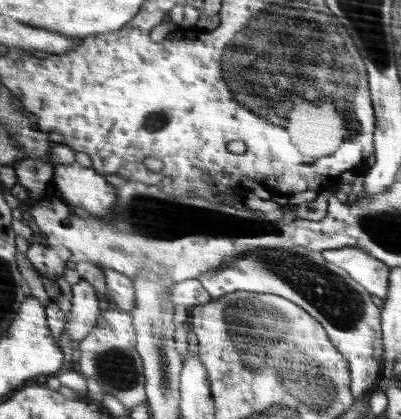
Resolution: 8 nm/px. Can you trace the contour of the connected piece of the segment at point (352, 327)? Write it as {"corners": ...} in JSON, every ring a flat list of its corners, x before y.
{"corners":[[302,246,256,249,240,255,238,259,230,263,222,263,220,267,202,273,197,279,213,300,236,291,250,291,270,293,294,301,294,304,300,305,312,316,318,316,318,320,322,320,322,324,330,328,330,336,334,336,334,344,338,344,338,348,342,348,342,352,346,352,346,356,354,360,354,400,362,397,370,387,374,387,378,379,378,364,382,360,382,355,385,354,381,310,372,301,372,295,361,284,358,284,346,270,327,261,321,252,302,248]]}

